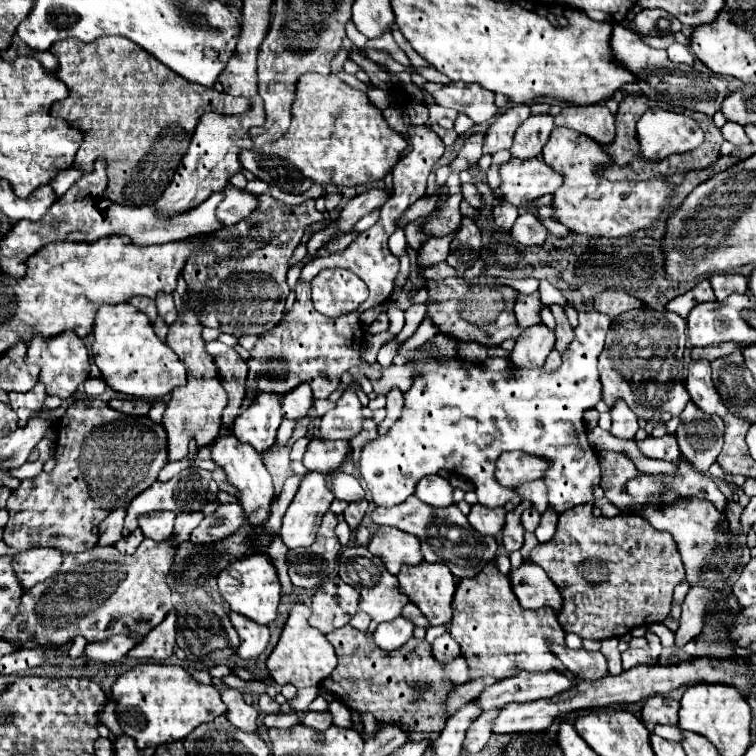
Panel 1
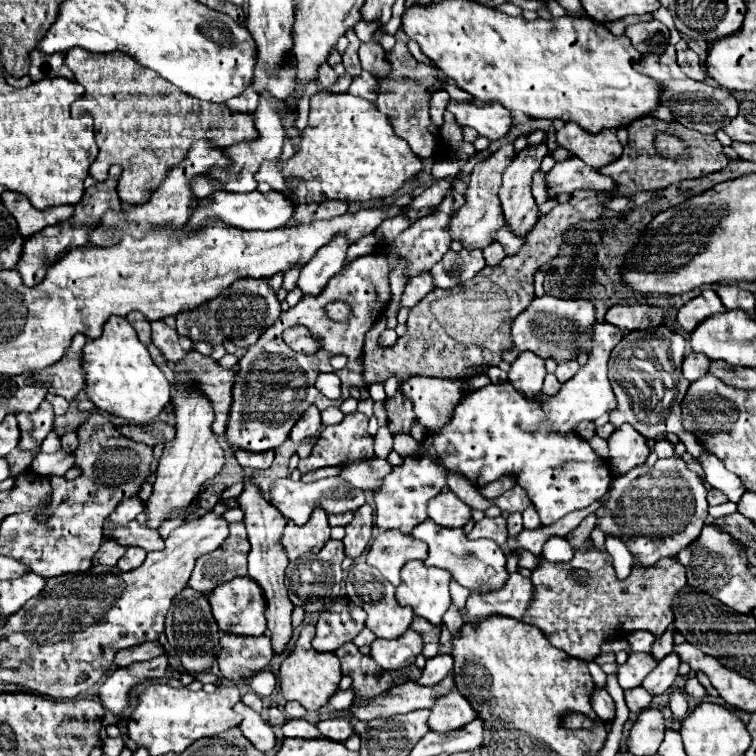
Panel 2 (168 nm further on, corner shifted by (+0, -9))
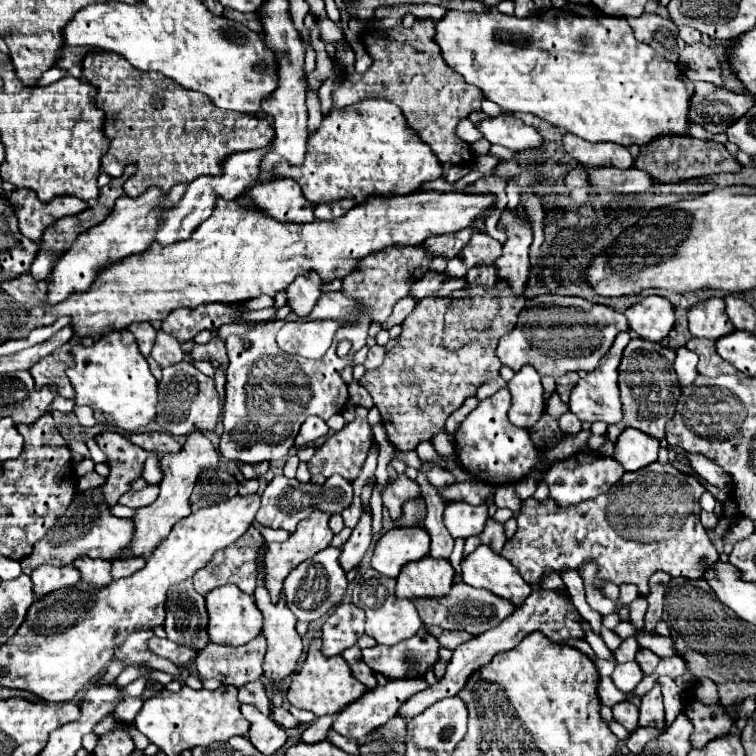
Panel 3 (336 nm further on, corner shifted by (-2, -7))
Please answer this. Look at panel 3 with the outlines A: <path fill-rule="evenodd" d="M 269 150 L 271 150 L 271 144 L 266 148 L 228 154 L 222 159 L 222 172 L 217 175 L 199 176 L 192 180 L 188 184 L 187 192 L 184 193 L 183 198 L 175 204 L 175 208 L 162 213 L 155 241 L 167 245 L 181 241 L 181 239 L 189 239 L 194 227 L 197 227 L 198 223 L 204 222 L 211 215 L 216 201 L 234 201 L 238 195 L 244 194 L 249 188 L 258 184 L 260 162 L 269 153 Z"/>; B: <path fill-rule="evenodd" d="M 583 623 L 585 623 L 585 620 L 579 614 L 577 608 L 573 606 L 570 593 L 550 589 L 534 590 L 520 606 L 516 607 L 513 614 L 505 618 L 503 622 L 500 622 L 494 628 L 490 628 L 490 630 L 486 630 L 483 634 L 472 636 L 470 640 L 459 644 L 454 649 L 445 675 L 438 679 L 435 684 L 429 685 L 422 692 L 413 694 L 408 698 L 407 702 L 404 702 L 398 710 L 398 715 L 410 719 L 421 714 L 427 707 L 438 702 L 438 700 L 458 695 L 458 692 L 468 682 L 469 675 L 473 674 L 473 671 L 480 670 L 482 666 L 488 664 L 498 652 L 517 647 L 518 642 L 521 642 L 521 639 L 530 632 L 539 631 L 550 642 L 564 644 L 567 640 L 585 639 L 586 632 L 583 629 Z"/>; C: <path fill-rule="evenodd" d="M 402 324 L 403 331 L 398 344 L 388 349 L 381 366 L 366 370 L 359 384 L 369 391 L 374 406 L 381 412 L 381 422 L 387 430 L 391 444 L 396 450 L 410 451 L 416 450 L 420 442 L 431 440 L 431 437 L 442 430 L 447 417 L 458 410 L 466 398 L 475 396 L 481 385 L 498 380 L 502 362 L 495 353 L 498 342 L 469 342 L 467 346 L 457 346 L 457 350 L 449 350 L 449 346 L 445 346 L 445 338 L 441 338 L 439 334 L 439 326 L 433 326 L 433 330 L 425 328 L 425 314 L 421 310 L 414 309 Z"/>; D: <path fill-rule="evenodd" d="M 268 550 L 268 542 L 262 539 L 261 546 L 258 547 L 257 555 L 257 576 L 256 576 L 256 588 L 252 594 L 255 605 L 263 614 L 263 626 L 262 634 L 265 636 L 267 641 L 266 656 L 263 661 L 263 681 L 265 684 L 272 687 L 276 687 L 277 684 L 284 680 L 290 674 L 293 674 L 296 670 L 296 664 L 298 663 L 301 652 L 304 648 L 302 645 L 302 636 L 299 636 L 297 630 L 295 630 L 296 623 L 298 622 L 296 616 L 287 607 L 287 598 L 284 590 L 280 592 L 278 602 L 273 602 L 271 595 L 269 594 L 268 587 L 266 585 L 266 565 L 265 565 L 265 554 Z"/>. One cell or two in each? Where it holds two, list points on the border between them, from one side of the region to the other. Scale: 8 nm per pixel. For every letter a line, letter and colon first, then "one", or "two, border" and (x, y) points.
A: one
B: one
C: one
D: one

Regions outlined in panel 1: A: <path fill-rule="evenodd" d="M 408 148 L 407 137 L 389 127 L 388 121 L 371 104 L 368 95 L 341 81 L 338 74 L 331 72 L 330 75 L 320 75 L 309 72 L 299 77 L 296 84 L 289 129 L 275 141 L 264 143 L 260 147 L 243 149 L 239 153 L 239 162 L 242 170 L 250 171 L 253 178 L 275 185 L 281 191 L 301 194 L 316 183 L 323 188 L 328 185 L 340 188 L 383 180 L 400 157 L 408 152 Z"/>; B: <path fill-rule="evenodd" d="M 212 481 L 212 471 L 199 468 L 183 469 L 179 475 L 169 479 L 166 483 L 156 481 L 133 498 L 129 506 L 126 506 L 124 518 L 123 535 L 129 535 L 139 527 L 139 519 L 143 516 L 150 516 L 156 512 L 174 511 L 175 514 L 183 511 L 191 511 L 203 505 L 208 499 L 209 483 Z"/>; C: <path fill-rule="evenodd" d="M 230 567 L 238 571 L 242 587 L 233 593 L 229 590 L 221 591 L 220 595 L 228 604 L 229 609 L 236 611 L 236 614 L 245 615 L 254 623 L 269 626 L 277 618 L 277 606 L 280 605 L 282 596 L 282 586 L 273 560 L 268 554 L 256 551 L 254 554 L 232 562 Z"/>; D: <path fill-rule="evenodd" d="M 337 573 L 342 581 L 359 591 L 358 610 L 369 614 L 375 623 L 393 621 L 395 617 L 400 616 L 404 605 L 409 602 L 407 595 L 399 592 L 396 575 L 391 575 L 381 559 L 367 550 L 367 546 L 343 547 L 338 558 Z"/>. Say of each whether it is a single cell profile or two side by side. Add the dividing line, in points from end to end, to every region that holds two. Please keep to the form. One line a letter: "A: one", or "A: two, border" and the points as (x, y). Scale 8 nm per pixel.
A: one
B: one
C: one
D: one

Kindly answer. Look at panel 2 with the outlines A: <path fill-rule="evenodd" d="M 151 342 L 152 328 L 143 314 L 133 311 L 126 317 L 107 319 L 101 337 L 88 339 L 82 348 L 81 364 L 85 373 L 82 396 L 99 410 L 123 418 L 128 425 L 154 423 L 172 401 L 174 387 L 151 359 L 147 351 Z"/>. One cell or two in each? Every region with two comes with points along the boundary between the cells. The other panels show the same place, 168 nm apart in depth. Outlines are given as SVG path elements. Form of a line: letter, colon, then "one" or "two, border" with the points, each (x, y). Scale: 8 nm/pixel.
A: two, border (126, 317), (136, 336), (146, 347)

